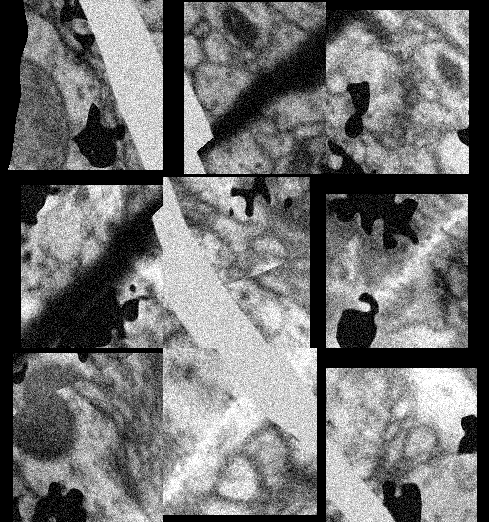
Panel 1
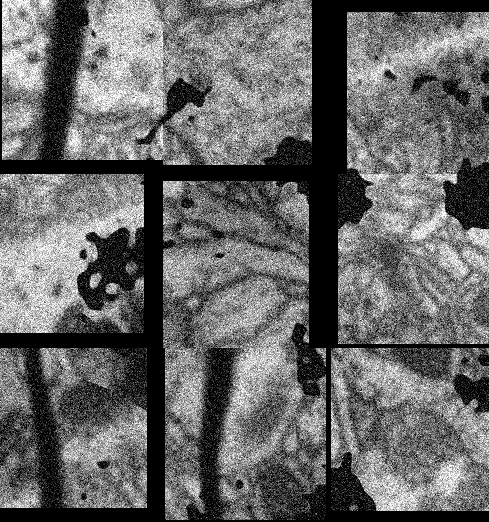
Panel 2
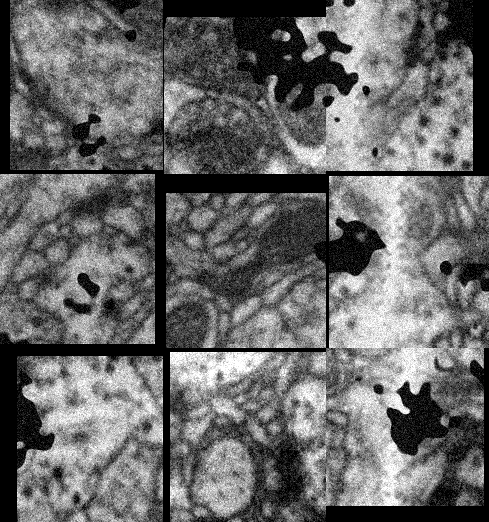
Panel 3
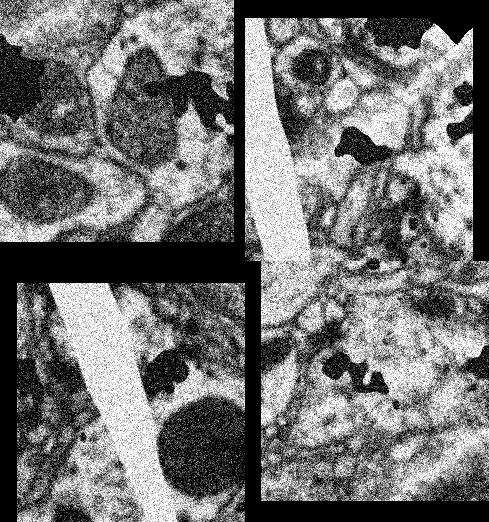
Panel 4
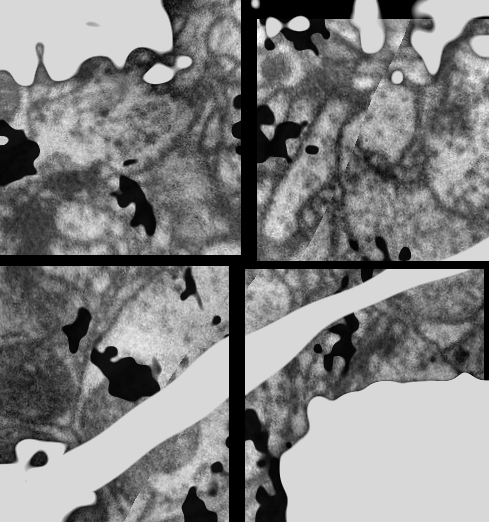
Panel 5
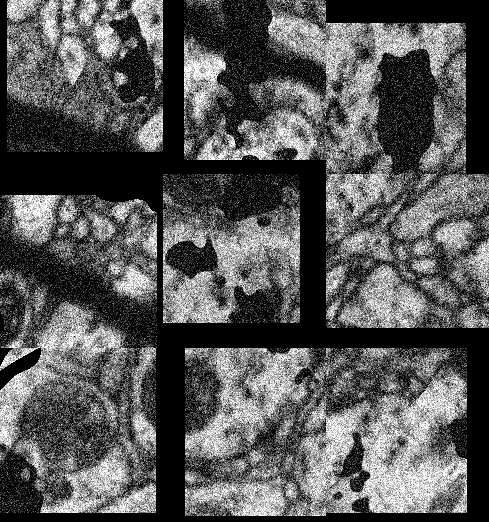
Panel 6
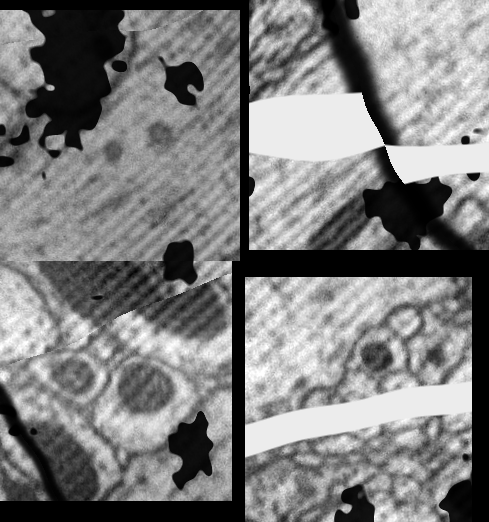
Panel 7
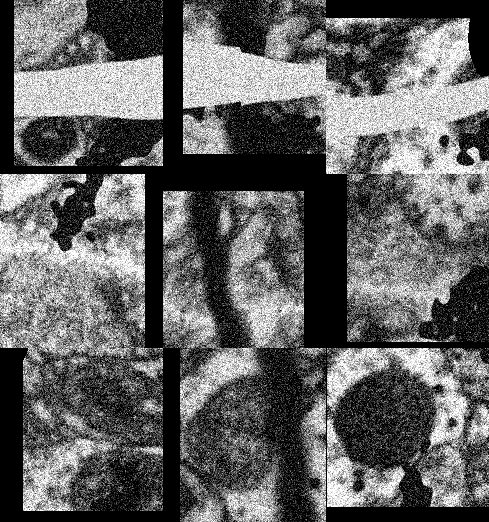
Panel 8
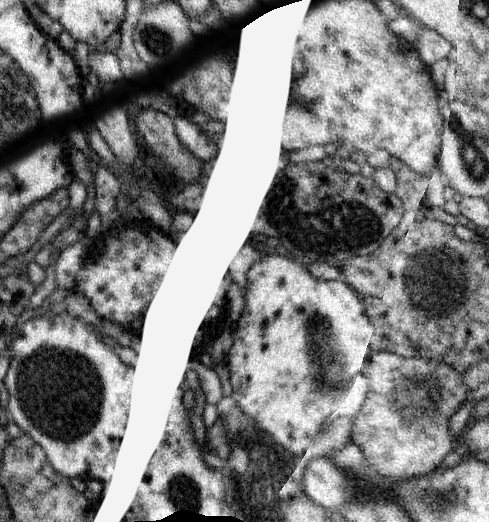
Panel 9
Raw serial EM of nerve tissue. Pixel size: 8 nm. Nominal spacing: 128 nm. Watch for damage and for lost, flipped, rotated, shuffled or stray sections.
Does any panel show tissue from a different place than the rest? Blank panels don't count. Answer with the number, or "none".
7

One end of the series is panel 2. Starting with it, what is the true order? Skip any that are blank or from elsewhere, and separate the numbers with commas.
2, 6, 3, 5, 8, 4, 9, 1

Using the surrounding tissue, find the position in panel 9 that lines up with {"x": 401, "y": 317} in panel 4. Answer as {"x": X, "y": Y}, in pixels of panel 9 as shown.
{"x": 325, "y": 21}

